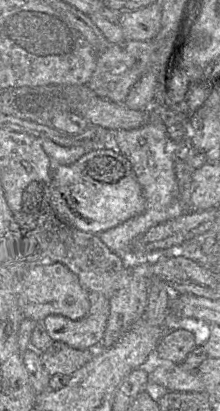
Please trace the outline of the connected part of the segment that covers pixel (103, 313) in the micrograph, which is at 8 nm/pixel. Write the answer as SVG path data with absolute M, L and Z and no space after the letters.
M97 292L88 293L88 314L79 320L50 314L43 325L54 342L60 341L75 349L98 349L103 340L110 315L110 297Z

